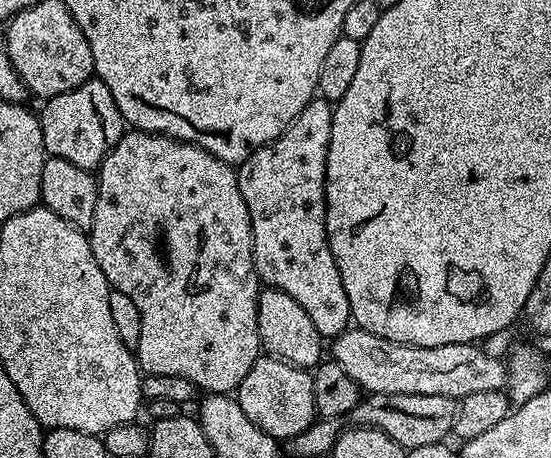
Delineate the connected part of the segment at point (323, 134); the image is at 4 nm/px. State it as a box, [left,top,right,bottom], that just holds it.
[237,96,352,340]

